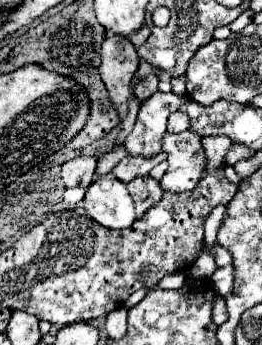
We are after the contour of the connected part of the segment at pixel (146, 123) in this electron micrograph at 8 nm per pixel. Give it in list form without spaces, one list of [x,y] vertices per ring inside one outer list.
[[[156,93],[148,101],[140,105],[136,125],[132,133],[126,137],[124,147],[128,155],[154,157],[162,151],[162,139],[166,135],[166,121],[172,111],[180,107],[180,103],[188,101],[188,97],[178,97],[174,93]]]

